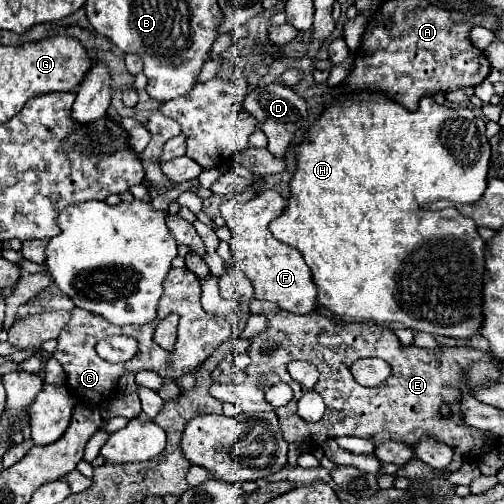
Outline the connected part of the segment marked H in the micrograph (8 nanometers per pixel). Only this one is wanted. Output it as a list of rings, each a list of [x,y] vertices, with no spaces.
[[[356,91],[342,93],[336,97],[322,115],[310,125],[308,133],[296,145],[296,171],[290,181],[290,199],[288,207],[280,217],[270,223],[270,231],[278,241],[296,247],[302,257],[306,257],[306,265],[312,271],[312,281],[318,289],[318,303],[324,305],[334,315],[350,317],[352,321],[372,319],[376,323],[400,323],[412,331],[424,331],[432,335],[446,335],[458,339],[470,339],[478,333],[482,323],[482,273],[484,273],[484,239],[478,235],[476,225],[460,215],[454,207],[442,211],[430,211],[424,207],[438,199],[446,199],[454,203],[472,204],[486,191],[486,175],[490,161],[490,143],[484,133],[484,119],[474,113],[462,111],[462,107],[446,107],[438,105],[432,97],[422,97],[416,111],[408,111],[400,103],[392,101],[384,93],[376,91]]]

